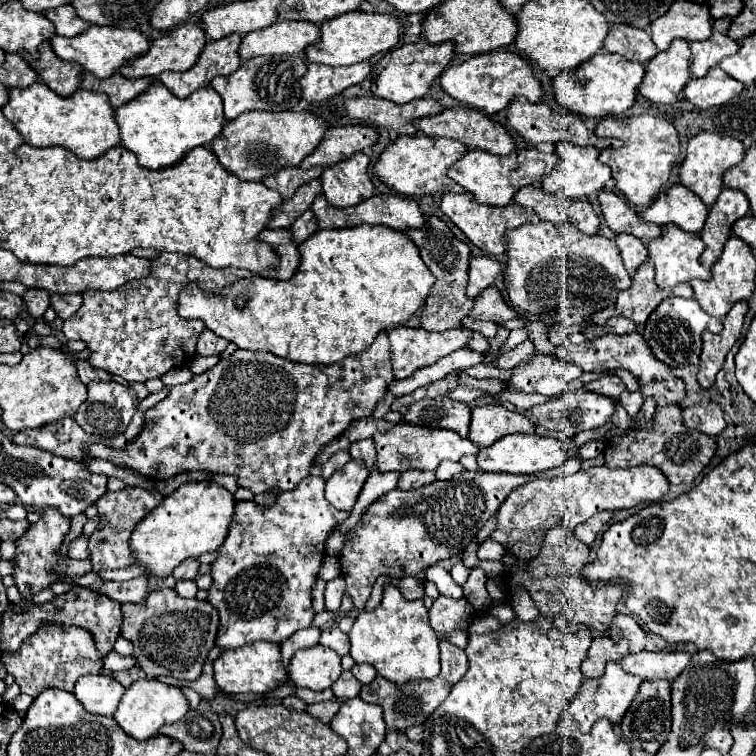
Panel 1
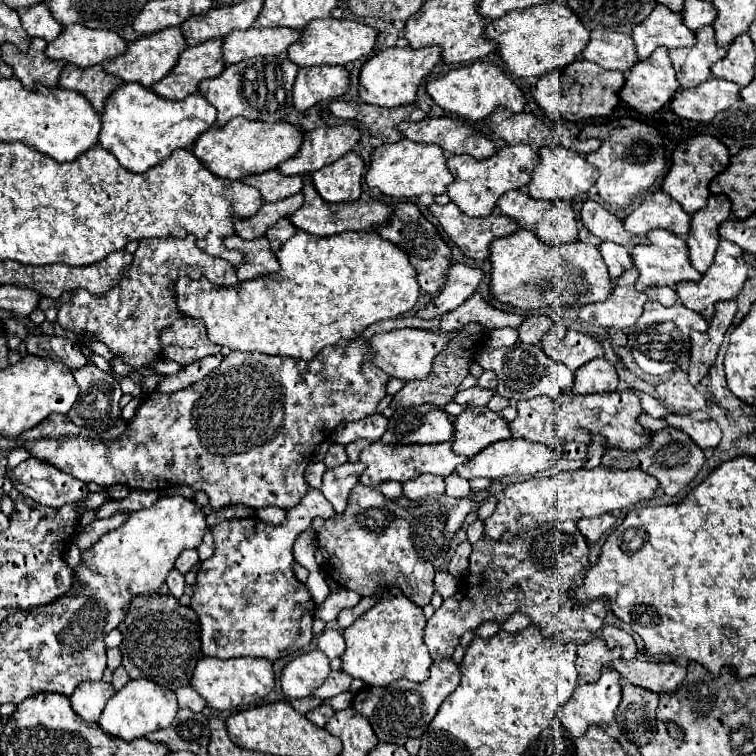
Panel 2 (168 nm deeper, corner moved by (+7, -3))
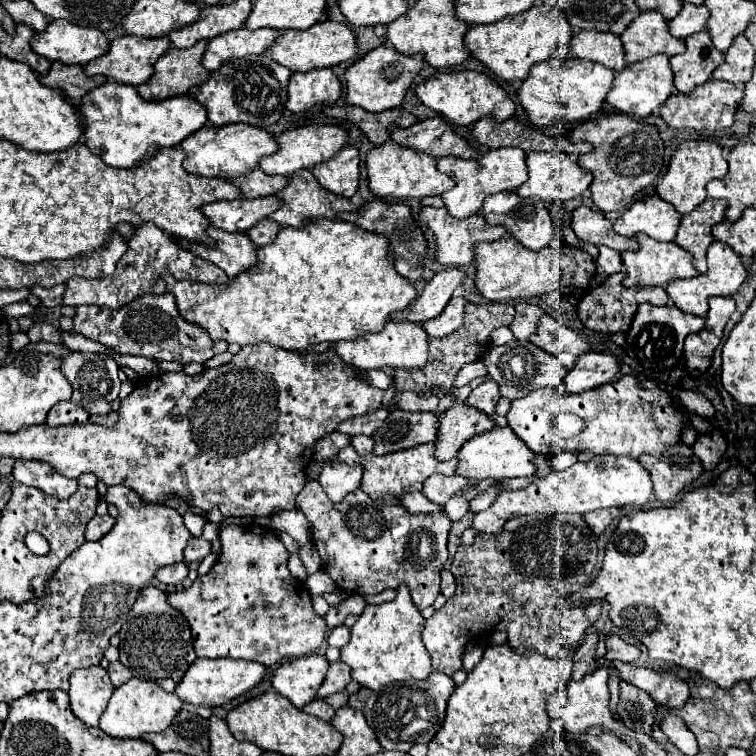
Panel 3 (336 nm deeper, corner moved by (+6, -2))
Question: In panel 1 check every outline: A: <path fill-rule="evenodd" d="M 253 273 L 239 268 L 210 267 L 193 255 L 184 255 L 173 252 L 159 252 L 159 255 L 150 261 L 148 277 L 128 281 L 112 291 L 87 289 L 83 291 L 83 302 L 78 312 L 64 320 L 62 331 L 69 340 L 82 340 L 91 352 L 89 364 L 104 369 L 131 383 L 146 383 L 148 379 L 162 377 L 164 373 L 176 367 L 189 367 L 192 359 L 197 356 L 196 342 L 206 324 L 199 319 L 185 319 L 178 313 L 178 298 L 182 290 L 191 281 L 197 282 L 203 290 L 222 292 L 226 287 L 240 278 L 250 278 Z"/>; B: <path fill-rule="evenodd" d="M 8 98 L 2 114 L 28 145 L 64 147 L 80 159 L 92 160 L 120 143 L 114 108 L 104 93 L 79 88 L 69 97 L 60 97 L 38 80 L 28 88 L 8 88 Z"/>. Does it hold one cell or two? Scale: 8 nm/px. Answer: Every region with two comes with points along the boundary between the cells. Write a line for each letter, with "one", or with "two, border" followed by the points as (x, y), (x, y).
A: one
B: one

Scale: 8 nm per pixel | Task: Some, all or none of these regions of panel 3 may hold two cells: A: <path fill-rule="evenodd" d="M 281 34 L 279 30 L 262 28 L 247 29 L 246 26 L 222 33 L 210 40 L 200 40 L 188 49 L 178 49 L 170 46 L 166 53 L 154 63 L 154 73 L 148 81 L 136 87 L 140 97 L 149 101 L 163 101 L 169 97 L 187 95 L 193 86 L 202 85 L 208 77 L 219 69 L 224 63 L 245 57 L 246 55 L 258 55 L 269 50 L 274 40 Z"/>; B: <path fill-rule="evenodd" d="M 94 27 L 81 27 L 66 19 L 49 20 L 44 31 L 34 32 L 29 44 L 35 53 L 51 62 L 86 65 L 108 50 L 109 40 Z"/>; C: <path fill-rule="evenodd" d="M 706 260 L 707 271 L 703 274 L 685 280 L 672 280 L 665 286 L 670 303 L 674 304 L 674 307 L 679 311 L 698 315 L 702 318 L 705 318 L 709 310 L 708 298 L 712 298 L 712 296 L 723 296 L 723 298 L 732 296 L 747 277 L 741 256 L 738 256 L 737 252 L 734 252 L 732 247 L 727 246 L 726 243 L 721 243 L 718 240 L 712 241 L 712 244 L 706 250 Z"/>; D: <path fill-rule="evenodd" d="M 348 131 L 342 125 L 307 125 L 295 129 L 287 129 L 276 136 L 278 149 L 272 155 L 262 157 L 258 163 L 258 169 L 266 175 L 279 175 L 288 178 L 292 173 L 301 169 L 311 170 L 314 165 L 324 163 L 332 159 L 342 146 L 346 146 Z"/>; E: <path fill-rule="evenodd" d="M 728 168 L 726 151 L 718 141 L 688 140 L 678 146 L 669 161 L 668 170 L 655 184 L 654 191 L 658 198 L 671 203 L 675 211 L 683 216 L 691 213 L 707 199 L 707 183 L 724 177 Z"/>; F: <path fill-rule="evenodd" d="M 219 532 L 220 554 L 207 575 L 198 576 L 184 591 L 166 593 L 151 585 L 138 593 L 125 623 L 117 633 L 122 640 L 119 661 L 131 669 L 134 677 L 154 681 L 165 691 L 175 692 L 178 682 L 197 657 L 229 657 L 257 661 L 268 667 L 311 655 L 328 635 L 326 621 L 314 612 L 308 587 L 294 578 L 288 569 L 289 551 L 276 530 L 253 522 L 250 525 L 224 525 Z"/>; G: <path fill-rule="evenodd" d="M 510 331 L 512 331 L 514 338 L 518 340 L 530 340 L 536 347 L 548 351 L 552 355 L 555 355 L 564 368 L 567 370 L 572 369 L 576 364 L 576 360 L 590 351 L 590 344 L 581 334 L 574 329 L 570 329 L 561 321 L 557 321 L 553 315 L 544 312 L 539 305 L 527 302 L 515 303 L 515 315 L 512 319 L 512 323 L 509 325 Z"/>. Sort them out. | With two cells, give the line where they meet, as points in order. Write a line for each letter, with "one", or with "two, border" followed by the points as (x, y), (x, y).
A: two, border (208, 40), (207, 47), (200, 61), (211, 73)
B: one
C: one
D: one
E: one
F: two, border (167, 593), (167, 602), (184, 617), (189, 627), (193, 652), (197, 656)
G: two, border (545, 312), (538, 318), (535, 329), (529, 335), (529, 339)

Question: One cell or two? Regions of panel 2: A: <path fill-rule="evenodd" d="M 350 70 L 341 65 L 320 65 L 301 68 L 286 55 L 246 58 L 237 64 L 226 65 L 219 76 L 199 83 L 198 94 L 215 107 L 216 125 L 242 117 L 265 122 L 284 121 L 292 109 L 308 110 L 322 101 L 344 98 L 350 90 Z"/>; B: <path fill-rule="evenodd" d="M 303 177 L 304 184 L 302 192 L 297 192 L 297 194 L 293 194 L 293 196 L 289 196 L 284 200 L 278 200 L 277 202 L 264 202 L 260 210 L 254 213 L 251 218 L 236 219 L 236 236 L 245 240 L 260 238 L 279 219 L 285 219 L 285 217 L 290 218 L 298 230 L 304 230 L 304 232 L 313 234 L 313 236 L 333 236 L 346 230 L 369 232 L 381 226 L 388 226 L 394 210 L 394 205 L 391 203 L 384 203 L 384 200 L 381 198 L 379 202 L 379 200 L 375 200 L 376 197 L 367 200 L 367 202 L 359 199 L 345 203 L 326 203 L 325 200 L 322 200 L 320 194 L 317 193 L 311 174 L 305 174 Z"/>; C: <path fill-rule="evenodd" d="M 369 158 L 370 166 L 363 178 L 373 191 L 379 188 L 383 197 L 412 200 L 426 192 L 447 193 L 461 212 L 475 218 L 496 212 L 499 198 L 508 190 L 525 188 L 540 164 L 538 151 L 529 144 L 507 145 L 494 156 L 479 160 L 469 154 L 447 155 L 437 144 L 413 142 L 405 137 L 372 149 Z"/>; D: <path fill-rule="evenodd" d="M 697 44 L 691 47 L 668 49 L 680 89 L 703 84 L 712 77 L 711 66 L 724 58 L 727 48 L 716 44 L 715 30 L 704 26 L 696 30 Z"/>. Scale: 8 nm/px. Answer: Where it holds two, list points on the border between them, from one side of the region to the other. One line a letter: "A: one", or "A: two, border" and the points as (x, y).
A: two, border (300, 67), (296, 71), (291, 89), (294, 108)
B: two, border (302, 190), (304, 196), (302, 203), (288, 217)
C: two, border (447, 155), (445, 157), (446, 167), (453, 179), (446, 186), (446, 192)
D: one

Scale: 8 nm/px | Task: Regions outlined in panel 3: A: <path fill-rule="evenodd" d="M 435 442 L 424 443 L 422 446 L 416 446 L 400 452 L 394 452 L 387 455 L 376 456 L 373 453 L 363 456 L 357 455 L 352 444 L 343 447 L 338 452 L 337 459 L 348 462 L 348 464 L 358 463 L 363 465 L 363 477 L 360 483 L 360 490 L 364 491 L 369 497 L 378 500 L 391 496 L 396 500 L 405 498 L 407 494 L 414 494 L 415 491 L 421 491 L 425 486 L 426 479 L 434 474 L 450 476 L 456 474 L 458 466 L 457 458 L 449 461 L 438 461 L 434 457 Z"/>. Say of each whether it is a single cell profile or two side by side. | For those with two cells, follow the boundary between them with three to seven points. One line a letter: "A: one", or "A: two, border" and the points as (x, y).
A: one

